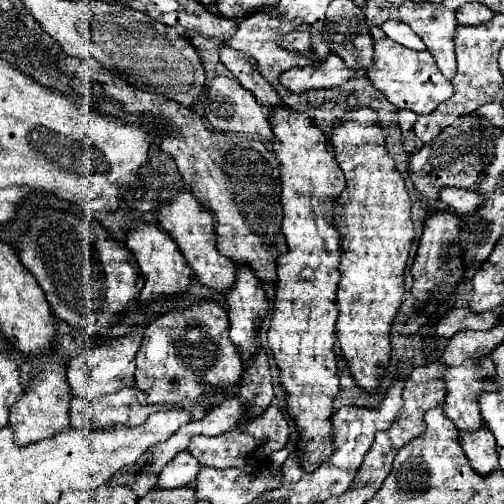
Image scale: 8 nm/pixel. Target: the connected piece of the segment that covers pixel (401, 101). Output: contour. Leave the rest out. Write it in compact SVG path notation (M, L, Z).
M389 38L375 42L375 64L373 64L371 72L367 74L367 78L375 84L377 90L381 90L385 94L385 98L393 106L413 110L417 114L433 112L441 102L451 98L451 94L453 94L451 82L439 72L433 56L427 50L415 52Z

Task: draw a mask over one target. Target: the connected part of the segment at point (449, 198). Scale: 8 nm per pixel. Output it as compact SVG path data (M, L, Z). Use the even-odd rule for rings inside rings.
M449 186L439 188L439 200L447 204L455 214L473 212L481 204L479 196L473 190L459 190L459 188L449 188Z

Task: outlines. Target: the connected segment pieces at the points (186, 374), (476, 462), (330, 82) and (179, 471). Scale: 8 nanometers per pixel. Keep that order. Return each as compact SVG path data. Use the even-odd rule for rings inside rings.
M199 298L187 308L169 310L147 326L137 352L135 384L149 394L147 400L151 404L179 404L183 400L199 402L199 396L209 386L233 394L233 386L239 384L241 372L243 360L239 348L229 340L227 310L213 300Z
M485 424L483 428L479 428L479 432L459 432L459 436L461 436L461 448L475 472L485 476L497 468L495 436L487 432Z
M329 54L323 64L315 66L305 66L305 68L291 68L287 72L283 72L279 76L279 82L295 92L307 92L307 90L315 90L315 88L333 88L333 86L341 86L343 82L347 82L349 78L353 78L355 72L349 70L345 64L341 64L341 58L337 54Z
M183 450L171 462L167 462L163 472L159 474L155 490L173 490L173 488L187 486L187 484L195 482L199 468L201 468L201 464L195 460L195 456L191 456L187 450Z

